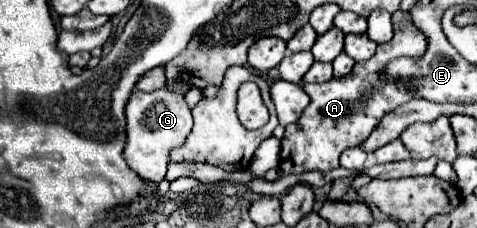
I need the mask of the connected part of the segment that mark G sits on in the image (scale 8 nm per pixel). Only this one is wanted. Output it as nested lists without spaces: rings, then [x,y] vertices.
[[[183,82],[175,84],[173,88],[163,86],[153,92],[143,92],[143,90],[133,90],[129,104],[127,104],[127,144],[125,144],[125,160],[133,170],[149,182],[159,184],[165,178],[169,152],[175,150],[177,146],[183,146],[185,138],[189,136],[193,128],[193,118],[191,118],[191,108],[185,102],[189,86]]]

